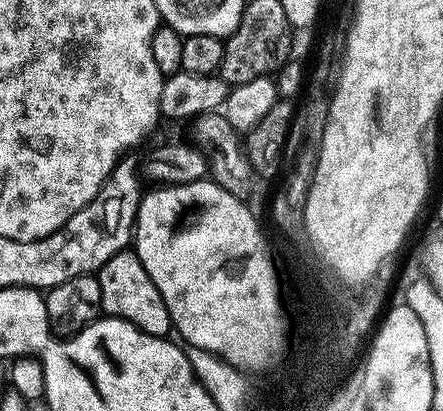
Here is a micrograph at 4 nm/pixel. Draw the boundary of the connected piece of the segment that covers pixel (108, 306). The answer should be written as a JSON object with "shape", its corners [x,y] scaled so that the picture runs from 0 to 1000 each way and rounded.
{"shape":[[[307,611],[260,616],[214,669],[223,686],[228,757],[239,771],[282,779],[343,818],[377,818],[381,798],[391,796],[377,735],[368,735],[368,715],[359,715],[350,686],[341,686],[341,667],[323,657],[323,637],[314,637]]]}

